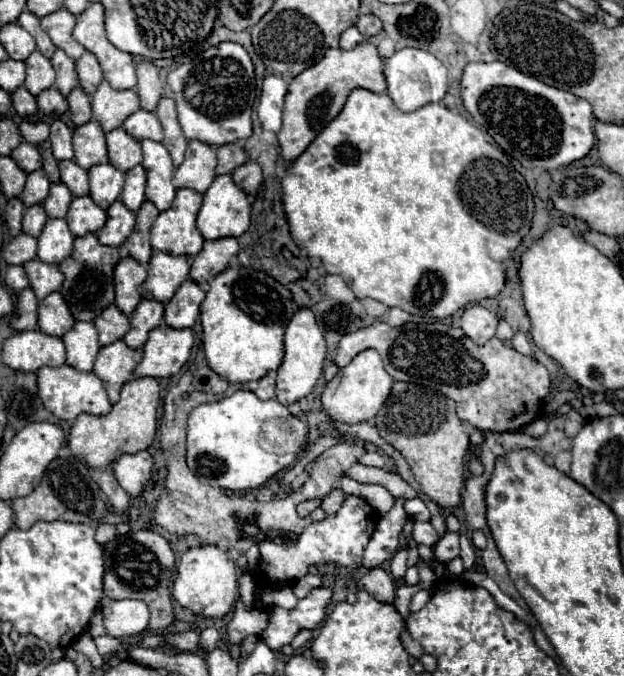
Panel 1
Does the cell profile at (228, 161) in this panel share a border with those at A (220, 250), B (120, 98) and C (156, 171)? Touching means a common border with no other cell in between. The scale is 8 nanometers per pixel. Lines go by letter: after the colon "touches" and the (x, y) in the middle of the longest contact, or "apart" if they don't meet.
A: apart
B: apart
C: apart

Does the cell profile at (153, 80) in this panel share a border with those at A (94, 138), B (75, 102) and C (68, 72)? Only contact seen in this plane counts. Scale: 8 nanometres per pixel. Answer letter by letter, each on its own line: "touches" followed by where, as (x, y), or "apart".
A: apart
B: apart
C: apart

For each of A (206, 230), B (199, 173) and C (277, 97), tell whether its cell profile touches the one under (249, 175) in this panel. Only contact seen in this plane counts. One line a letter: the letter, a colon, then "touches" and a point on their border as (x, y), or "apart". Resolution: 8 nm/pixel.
A: touches (238, 186)
B: apart
C: apart

